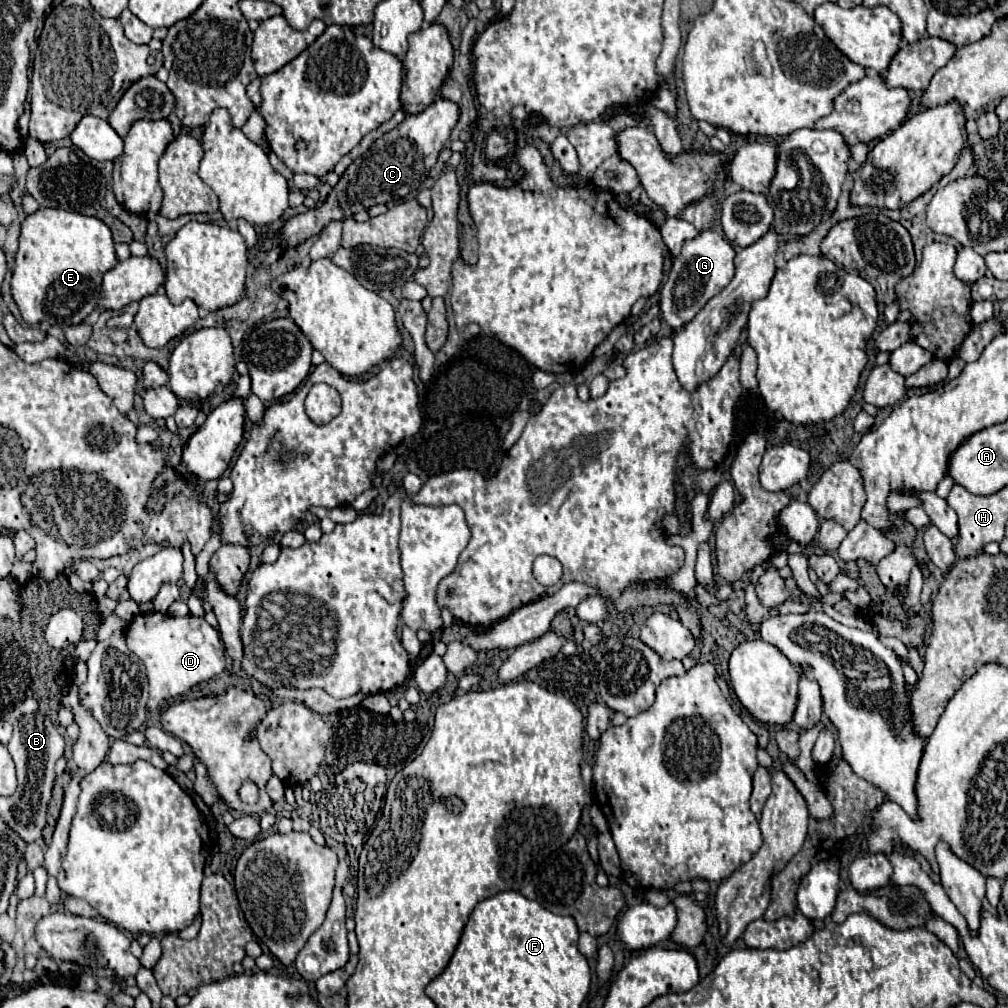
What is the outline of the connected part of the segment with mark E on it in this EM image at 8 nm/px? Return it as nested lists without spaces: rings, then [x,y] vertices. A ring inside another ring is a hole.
[[[38,208],[20,224],[12,274],[12,296],[24,322],[60,326],[60,314],[64,330],[84,322],[90,312],[98,310],[102,276],[116,262],[112,232],[102,220],[60,208]]]

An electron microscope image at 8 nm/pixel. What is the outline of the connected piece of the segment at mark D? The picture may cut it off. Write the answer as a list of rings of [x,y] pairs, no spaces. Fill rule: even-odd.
[[[160,612],[140,614],[126,630],[128,648],[140,656],[148,670],[150,698],[156,702],[170,700],[188,692],[198,682],[210,680],[224,670],[224,644],[216,628],[202,616],[168,616]]]

